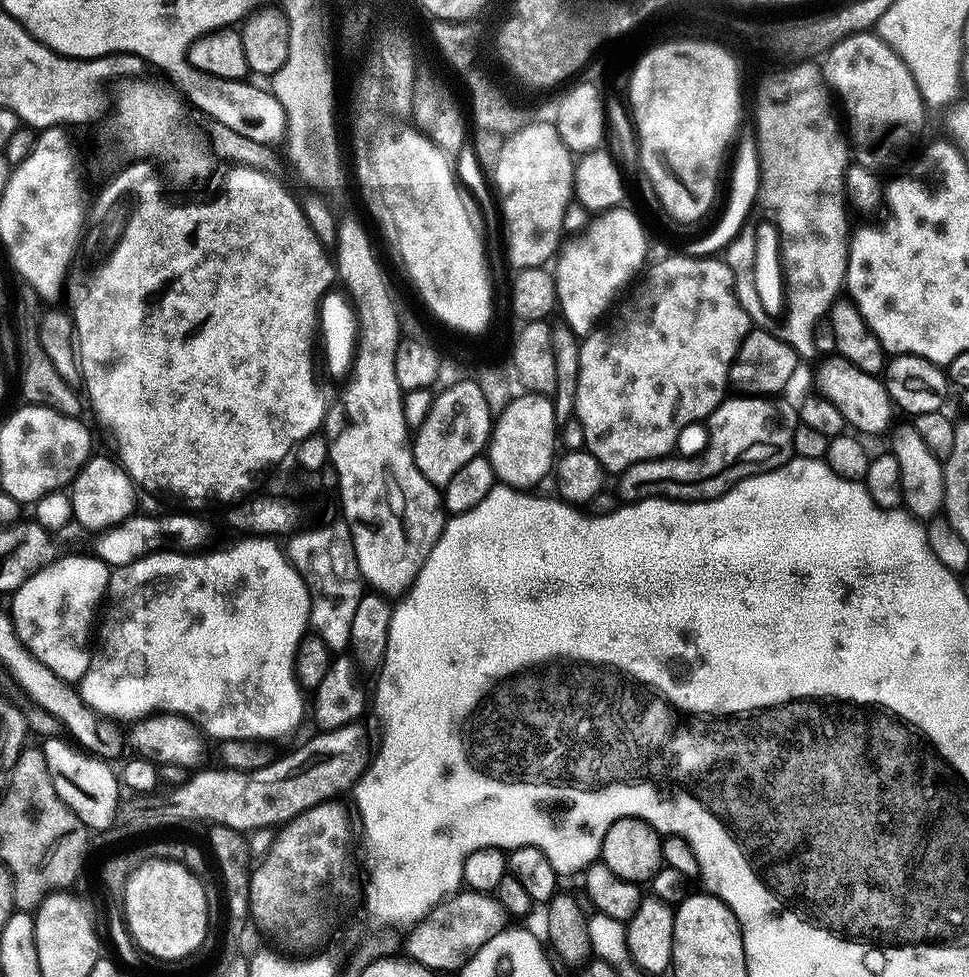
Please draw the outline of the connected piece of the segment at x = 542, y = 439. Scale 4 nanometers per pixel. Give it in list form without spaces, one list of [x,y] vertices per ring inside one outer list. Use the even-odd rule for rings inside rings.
[[[525,391],[523,396],[514,398],[506,410],[495,417],[492,435],[488,441],[486,455],[492,463],[497,481],[510,488],[531,489],[544,475],[551,473],[556,452],[556,413],[558,408],[549,397],[538,392]]]

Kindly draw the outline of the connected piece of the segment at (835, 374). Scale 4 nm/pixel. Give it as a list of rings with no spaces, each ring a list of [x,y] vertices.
[[[833,354],[819,362],[821,364],[816,372],[815,391],[830,402],[834,402],[838,414],[842,414],[844,423],[849,429],[868,437],[880,436],[884,431],[887,433],[893,427],[894,405],[879,375],[864,373],[839,354]]]

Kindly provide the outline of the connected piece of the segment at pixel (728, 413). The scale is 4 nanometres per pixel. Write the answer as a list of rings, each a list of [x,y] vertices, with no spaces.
[[[736,394],[736,397],[725,398],[712,411],[706,421],[708,427],[708,445],[701,450],[700,456],[676,456],[669,454],[658,460],[643,460],[630,466],[625,472],[619,473],[620,488],[618,492],[625,501],[650,500],[653,498],[667,498],[669,500],[713,500],[723,492],[729,492],[740,480],[757,476],[760,472],[769,472],[791,460],[794,453],[794,430],[798,423],[798,412],[788,400],[784,398],[769,398],[751,394]]]

